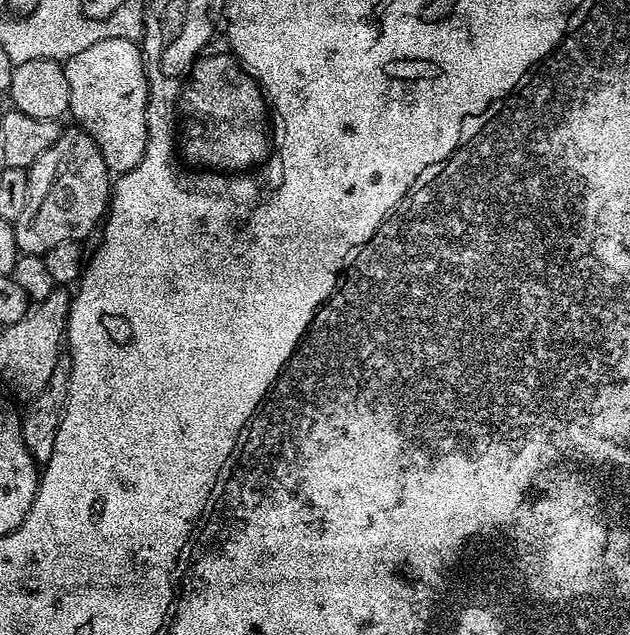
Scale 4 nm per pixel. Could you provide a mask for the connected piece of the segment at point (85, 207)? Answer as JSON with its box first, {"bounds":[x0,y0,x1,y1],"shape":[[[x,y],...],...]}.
{"bounds":[14,126,112,255],"shape":[[[79,126],[63,129],[58,142],[38,157],[28,169],[27,202],[22,214],[14,221],[15,242],[23,254],[45,255],[61,242],[83,241],[107,213],[112,189],[112,174],[108,171],[101,148]]]}

